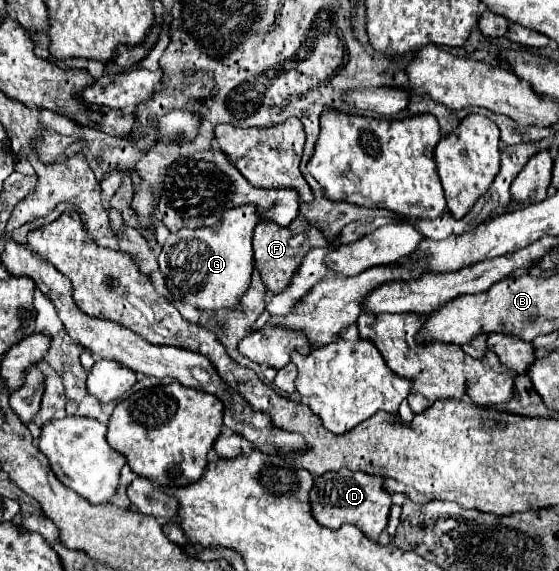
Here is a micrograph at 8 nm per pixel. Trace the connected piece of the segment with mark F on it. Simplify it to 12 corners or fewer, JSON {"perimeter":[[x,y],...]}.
{"perimeter":[[301,217],[301,231],[259,221],[255,267],[273,293],[289,287],[307,249],[325,235]]}

